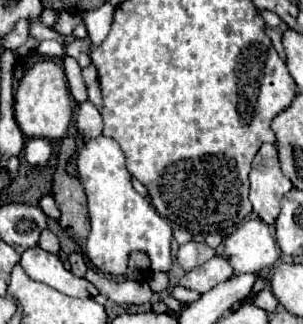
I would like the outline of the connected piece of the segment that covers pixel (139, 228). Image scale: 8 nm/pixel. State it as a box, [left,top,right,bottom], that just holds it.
[77,137,171,275]

